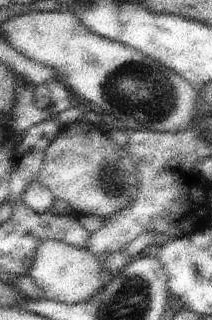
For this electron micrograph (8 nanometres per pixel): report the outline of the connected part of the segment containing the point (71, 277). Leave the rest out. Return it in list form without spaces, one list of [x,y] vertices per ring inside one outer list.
[[[46,239],[38,245],[36,258],[28,275],[43,291],[43,298],[59,303],[76,304],[92,300],[104,288],[104,282],[101,280],[101,262],[101,258],[92,254],[87,247],[73,247],[67,240]]]

